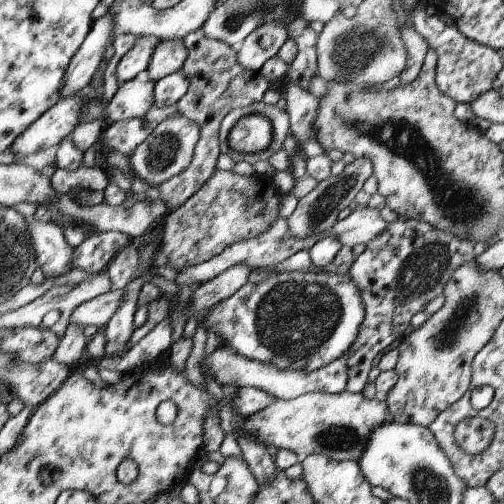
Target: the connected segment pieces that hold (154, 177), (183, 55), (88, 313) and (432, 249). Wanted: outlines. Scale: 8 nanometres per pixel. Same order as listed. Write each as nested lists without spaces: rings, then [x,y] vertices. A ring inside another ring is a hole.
[[[181,114],[159,122],[155,126],[155,130],[129,156],[129,166],[133,170],[133,176],[145,180],[149,184],[149,188],[157,190],[157,186],[161,186],[169,178],[181,174],[191,164],[197,140],[199,140],[199,126],[195,122],[189,122]]]
[[[161,40],[155,46],[155,52],[149,60],[147,74],[153,82],[171,76],[183,68],[187,60],[187,48],[183,40]]]
[[[123,290],[105,292],[89,302],[79,304],[69,318],[69,324],[97,326],[99,330],[103,330],[107,322],[115,316],[117,308],[121,308],[121,304],[123,304]]]
[[[397,220],[387,224],[385,232],[375,236],[365,244],[365,250],[349,266],[349,280],[359,290],[359,298],[365,308],[363,322],[359,324],[357,338],[345,354],[351,352],[345,360],[347,368],[347,388],[349,394],[361,394],[367,384],[367,374],[375,362],[409,332],[409,320],[413,314],[423,312],[425,306],[439,294],[445,292],[445,286],[453,272],[469,262],[473,262],[477,250],[469,240],[459,240],[451,234],[431,228],[425,222],[417,220]]]

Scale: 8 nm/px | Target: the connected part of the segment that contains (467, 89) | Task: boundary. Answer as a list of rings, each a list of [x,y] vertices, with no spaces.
[[[417,4],[411,10],[411,26],[421,34],[429,48],[437,52],[437,68],[435,68],[435,84],[437,88],[449,96],[455,102],[471,104],[475,98],[485,94],[487,90],[493,88],[493,80],[499,74],[503,60],[501,54],[489,46],[483,46],[475,40],[469,40],[463,36],[455,26],[447,26],[439,20],[439,14],[435,10],[429,10],[423,4]]]

